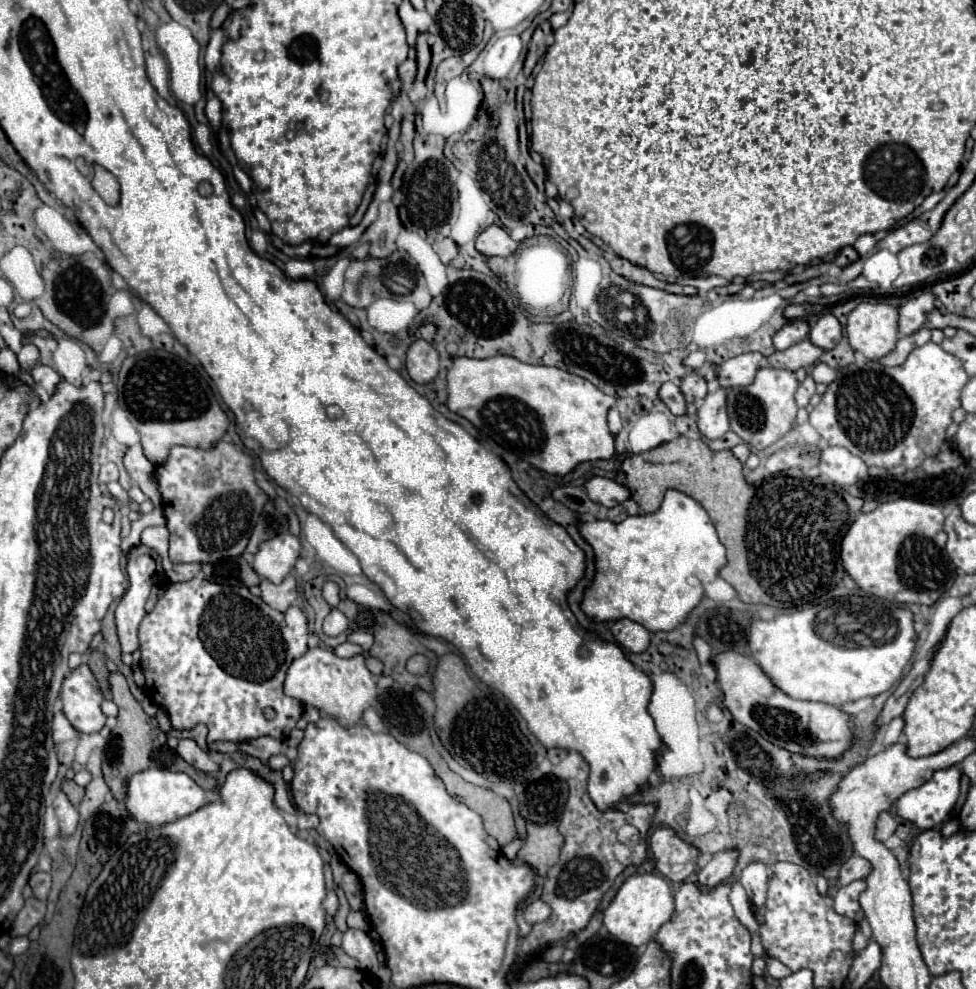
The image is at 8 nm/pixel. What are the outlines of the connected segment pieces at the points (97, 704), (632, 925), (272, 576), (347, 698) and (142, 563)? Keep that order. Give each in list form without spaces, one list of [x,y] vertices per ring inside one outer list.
[[[87,664],[71,670],[61,686],[63,714],[75,730],[83,734],[99,732],[105,726],[105,714],[101,712],[101,690]]]
[[[633,874],[617,890],[615,898],[603,912],[603,926],[621,942],[641,946],[653,940],[659,928],[673,916],[673,892],[665,878],[659,874]]]
[[[277,534],[275,538],[263,542],[259,552],[253,556],[253,570],[261,576],[279,584],[295,566],[295,560],[301,552],[299,538],[293,534]]]
[[[309,648],[303,656],[291,662],[285,676],[285,694],[301,700],[307,706],[315,706],[323,714],[339,720],[341,726],[353,726],[361,722],[361,714],[377,698],[375,676],[367,670],[361,654],[351,658],[339,658],[331,648]]]
[[[133,548],[127,556],[129,588],[115,608],[115,624],[123,652],[135,652],[139,648],[137,630],[145,616],[145,602],[155,584],[155,560],[149,548]]]

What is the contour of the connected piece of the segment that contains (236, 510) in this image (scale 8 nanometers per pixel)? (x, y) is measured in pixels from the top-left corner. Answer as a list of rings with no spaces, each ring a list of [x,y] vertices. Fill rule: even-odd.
[[[223,440],[209,450],[173,446],[167,460],[155,466],[153,480],[163,498],[161,504],[169,528],[169,560],[173,564],[203,564],[243,554],[267,502],[267,494],[255,484],[253,458],[249,454]]]

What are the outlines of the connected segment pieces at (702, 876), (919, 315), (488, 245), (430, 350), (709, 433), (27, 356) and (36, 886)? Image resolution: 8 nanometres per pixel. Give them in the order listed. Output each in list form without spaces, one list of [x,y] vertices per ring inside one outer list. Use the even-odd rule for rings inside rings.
[[[737,848],[713,854],[713,858],[699,870],[699,886],[713,888],[713,886],[721,884],[723,880],[727,880],[737,864],[737,858],[739,858]]]
[[[923,292],[921,296],[911,298],[899,306],[899,332],[903,336],[917,332],[925,324],[927,314],[933,310],[933,300],[935,296],[931,292]]]
[[[493,224],[479,234],[475,248],[485,256],[509,256],[515,252],[517,242],[505,232],[503,226]]]
[[[415,340],[407,350],[405,366],[413,382],[427,384],[439,372],[439,354],[427,340]]]
[[[725,390],[709,392],[705,396],[703,404],[697,410],[697,428],[709,440],[721,438],[729,430]]]
[[[27,342],[27,344],[23,344],[23,346],[21,346],[21,350],[19,350],[17,358],[19,358],[21,368],[23,368],[23,370],[29,370],[29,368],[39,360],[39,350],[37,350],[37,346],[35,346],[35,344]]]
[[[35,872],[29,880],[31,888],[33,888],[33,896],[37,900],[47,900],[49,890],[51,890],[51,874],[47,872]]]

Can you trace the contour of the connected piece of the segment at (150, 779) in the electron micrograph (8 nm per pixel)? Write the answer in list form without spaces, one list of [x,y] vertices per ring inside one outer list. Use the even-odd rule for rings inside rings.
[[[150,767],[145,772],[137,772],[127,782],[127,798],[125,808],[127,812],[143,824],[161,826],[183,818],[205,804],[205,792],[183,772],[172,772],[167,768]]]

